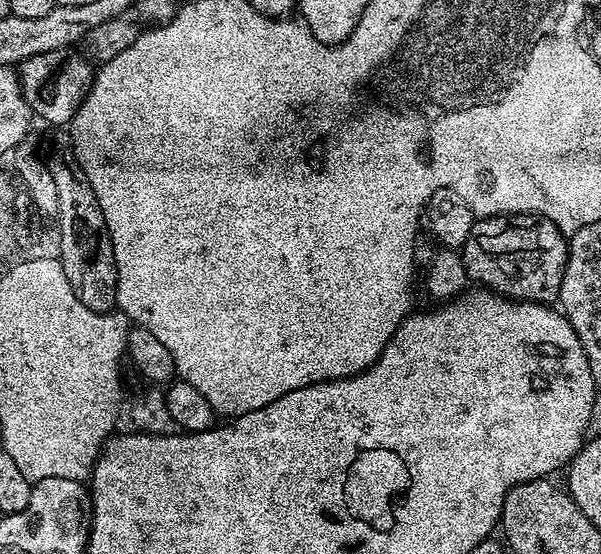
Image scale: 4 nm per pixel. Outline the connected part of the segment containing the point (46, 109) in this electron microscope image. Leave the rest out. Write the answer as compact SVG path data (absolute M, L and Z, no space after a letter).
M67 48L28 56L17 67L16 73L22 98L30 105L31 115L35 119L43 118L54 126L66 128L88 96L96 70L91 59L81 49Z

